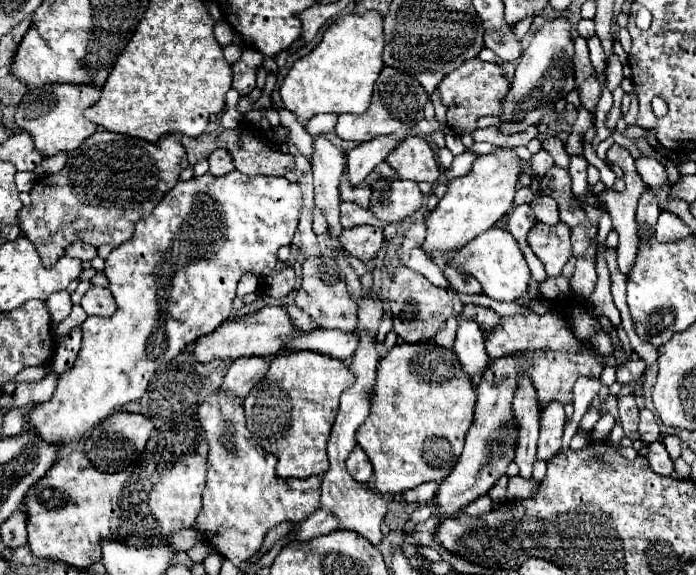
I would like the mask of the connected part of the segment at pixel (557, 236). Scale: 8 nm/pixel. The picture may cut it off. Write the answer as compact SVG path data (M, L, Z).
M536 222L530 232L528 232L528 244L532 252L542 260L546 274L556 278L560 276L564 264L572 256L572 246L570 246L570 226L568 224L542 224Z

